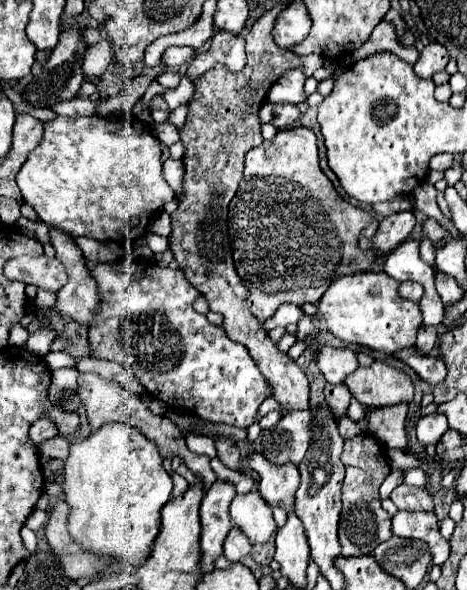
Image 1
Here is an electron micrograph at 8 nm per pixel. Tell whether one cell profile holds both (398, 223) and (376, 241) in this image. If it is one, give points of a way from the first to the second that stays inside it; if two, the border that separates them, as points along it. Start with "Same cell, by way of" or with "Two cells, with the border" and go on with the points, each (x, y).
Same cell, by way of (388, 244)

